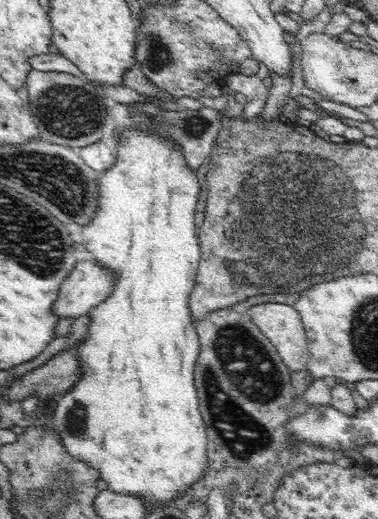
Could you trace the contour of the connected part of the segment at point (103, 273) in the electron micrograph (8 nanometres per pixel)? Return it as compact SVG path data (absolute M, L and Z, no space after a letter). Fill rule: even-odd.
M76 261L73 266L70 276L60 286L62 292L58 294L58 300L54 306L54 308L58 308L58 316L68 316L70 320L78 319L83 315L91 315L93 310L102 304L102 300L106 300L106 296L110 296L115 281L113 272L96 261Z

